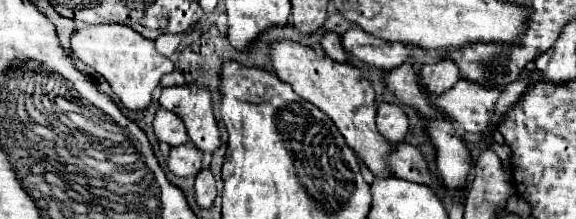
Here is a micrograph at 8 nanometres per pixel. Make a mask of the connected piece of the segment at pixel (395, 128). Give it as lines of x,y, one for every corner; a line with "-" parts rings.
381,104
377,108
377,130
389,142
401,142
407,134
407,116
395,104

